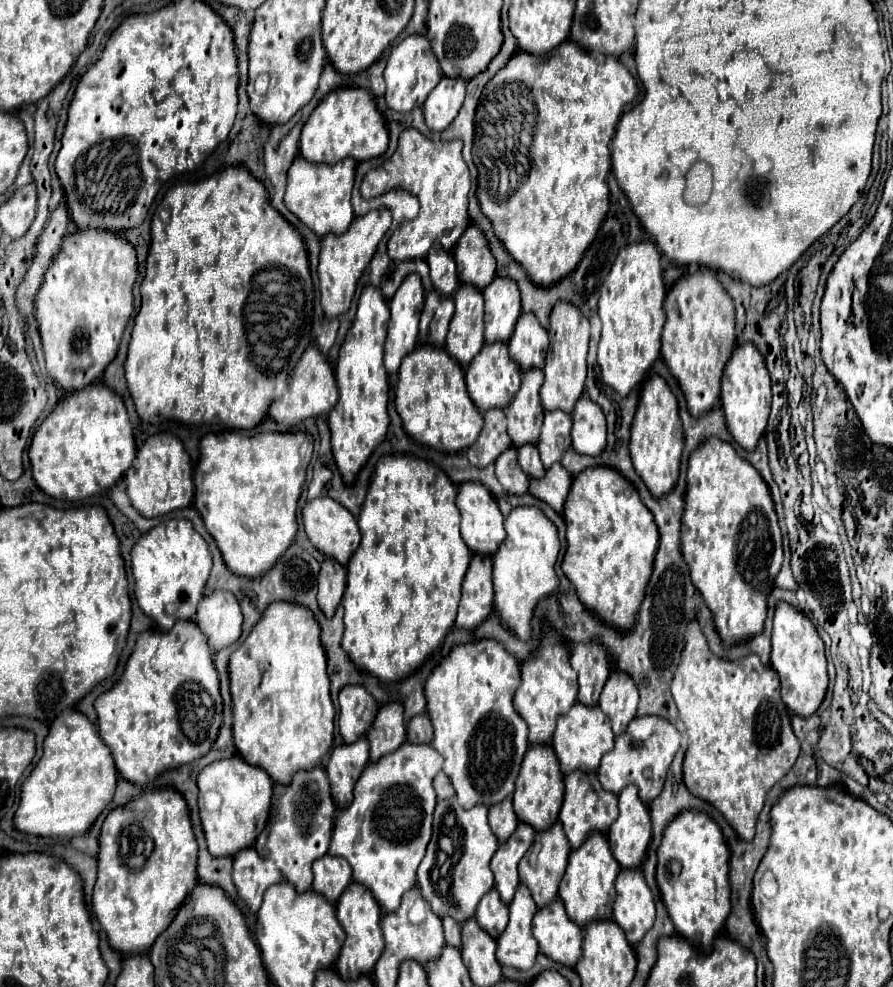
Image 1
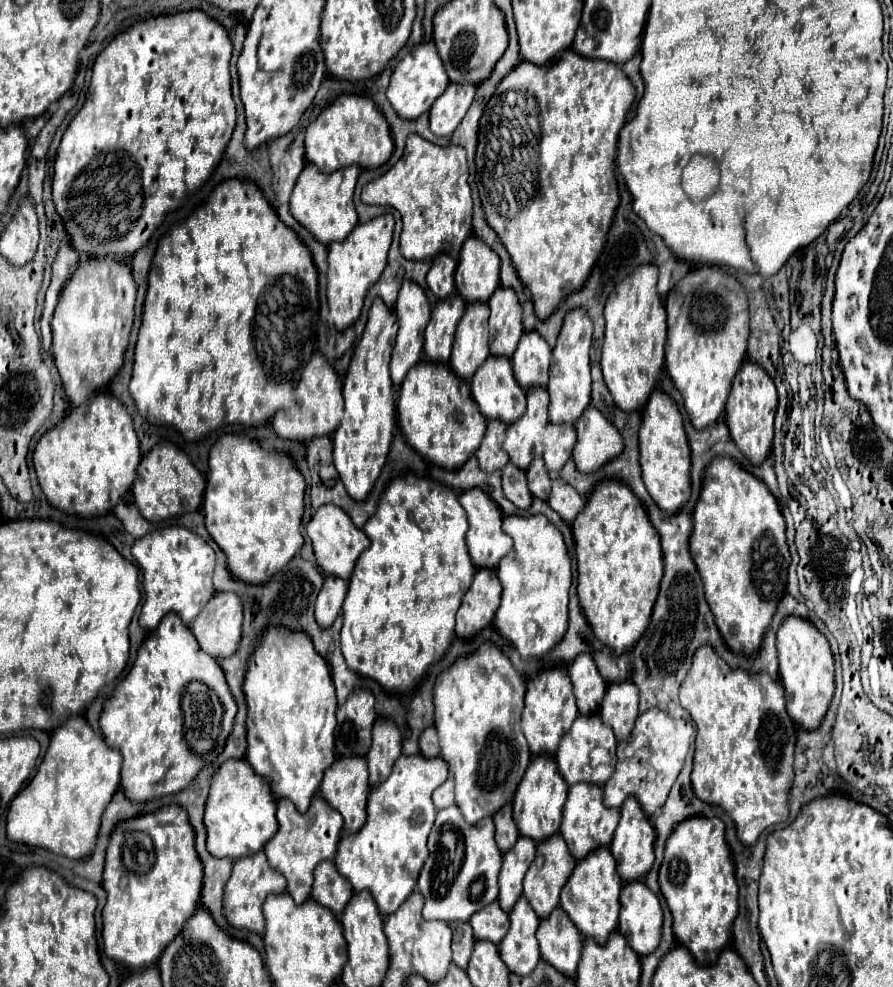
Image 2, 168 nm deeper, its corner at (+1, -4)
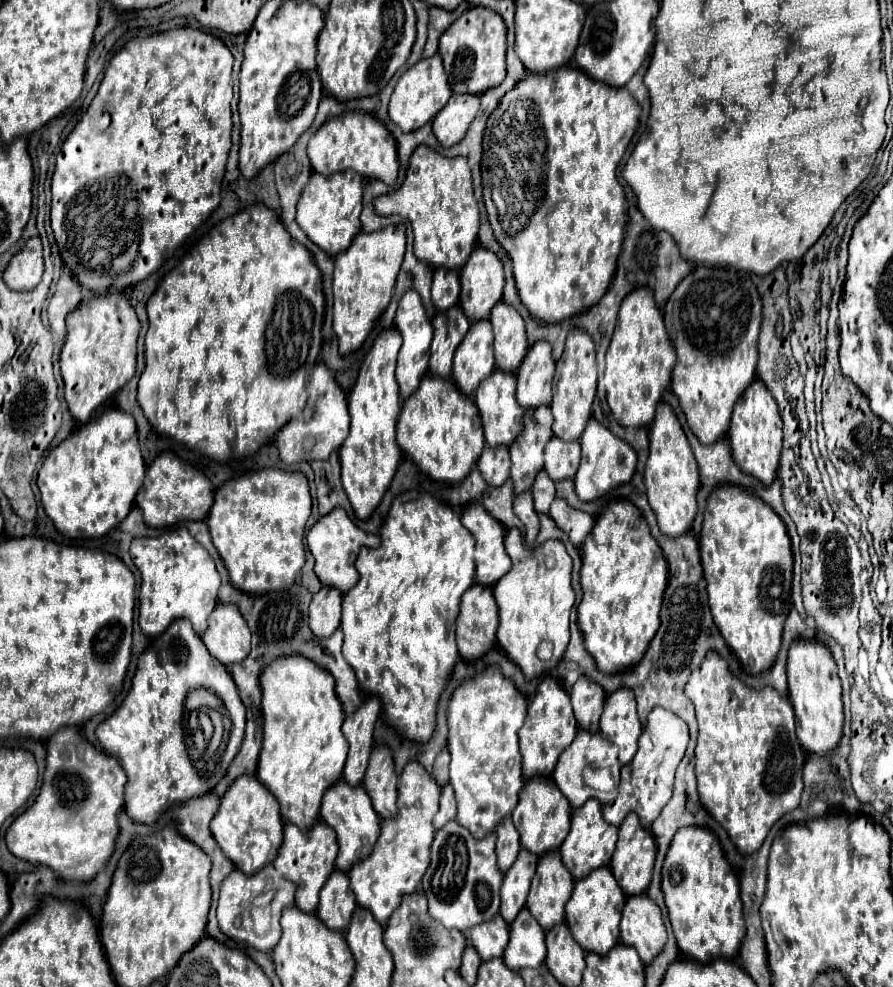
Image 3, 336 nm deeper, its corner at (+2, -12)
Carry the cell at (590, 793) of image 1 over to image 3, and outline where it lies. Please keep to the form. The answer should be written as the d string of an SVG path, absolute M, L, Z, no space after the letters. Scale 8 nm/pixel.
M588 800L582 808L574 810L572 828L560 848L560 856L564 860L564 866L572 872L574 880L582 880L584 876L588 876L588 872L610 864L612 852L616 850L616 842L618 842L618 828L604 822L602 806L598 800Z

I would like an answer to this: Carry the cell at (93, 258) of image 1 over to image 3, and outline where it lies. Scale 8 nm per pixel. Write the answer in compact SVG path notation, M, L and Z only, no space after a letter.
M120 292L94 296L68 316L68 336L60 354L60 370L68 408L80 424L86 424L96 408L112 398L134 376L138 332L138 316L128 298Z

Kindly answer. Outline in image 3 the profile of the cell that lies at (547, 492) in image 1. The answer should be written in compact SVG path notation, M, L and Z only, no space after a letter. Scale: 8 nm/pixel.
M556 498L552 508L550 508L550 518L556 522L556 526L568 534L570 542L580 548L584 544L584 538L592 532L594 526L594 516L582 512L582 510L574 510L570 508L564 500Z

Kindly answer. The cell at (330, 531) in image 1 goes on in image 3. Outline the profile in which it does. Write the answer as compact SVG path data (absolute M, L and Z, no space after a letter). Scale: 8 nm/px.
M334 508L330 514L322 516L308 532L308 548L310 552L314 554L316 558L316 566L314 566L314 572L318 576L318 580L324 584L324 586L332 586L332 588L338 588L342 594L346 594L350 588L354 588L360 580L360 574L356 572L356 556L358 556L358 550L362 546L368 546L368 548L378 548L380 546L380 536L376 534L368 534L364 530L360 530L350 518L348 514L342 510L342 508Z

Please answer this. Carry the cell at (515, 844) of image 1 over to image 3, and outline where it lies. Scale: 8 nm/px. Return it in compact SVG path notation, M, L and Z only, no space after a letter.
M522 848L512 868L504 874L504 882L500 890L502 896L500 914L504 916L506 924L512 924L518 912L526 906L526 896L530 890L532 876L536 872L536 864L538 864L538 856Z

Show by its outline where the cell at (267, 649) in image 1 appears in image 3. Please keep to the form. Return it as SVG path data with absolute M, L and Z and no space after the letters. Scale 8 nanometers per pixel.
M292 654L264 668L260 684L264 742L256 778L276 796L282 820L296 824L302 832L310 832L320 818L322 796L342 778L348 756L348 744L342 734L344 712L340 700L336 700L332 674L308 658Z

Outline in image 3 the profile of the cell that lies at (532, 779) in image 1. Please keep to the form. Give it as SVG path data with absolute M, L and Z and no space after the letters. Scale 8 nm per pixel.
M534 778L526 780L520 792L520 804L514 808L512 818L520 832L522 846L532 854L542 856L544 852L560 850L564 836L568 836L568 820L572 818L572 808L556 784L552 784L552 778Z

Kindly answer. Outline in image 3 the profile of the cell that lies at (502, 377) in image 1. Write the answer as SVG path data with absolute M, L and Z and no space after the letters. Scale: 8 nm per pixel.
M502 370L492 372L492 376L488 376L488 380L484 380L484 384L480 384L480 388L476 390L474 402L484 422L484 436L488 446L496 448L500 444L512 444L512 440L516 440L516 436L520 434L524 420L524 408L520 408L520 404L516 402L516 376Z

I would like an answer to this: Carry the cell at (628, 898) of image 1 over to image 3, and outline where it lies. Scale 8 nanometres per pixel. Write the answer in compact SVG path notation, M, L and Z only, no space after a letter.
M646 894L630 896L622 910L620 938L624 944L636 948L644 964L650 964L664 948L666 928L660 908L648 900Z

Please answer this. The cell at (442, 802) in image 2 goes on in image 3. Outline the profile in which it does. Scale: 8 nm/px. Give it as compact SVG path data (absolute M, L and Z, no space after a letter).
M446 784L442 788L442 796L440 796L440 810L434 816L434 828L440 830L444 824L448 824L450 820L454 820L456 816L456 798L454 798L454 790L450 784Z

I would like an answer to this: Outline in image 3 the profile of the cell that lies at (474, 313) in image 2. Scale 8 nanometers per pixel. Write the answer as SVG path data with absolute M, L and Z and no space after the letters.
M488 320L472 322L464 344L456 350L456 360L452 368L452 378L460 392L472 396L478 384L494 372L494 352L492 352L492 324Z

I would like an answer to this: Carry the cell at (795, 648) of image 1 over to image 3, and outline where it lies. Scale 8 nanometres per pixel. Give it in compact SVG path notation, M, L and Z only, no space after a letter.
M798 640L788 654L788 694L796 714L796 736L806 752L830 756L844 726L842 684L830 650L818 640Z

